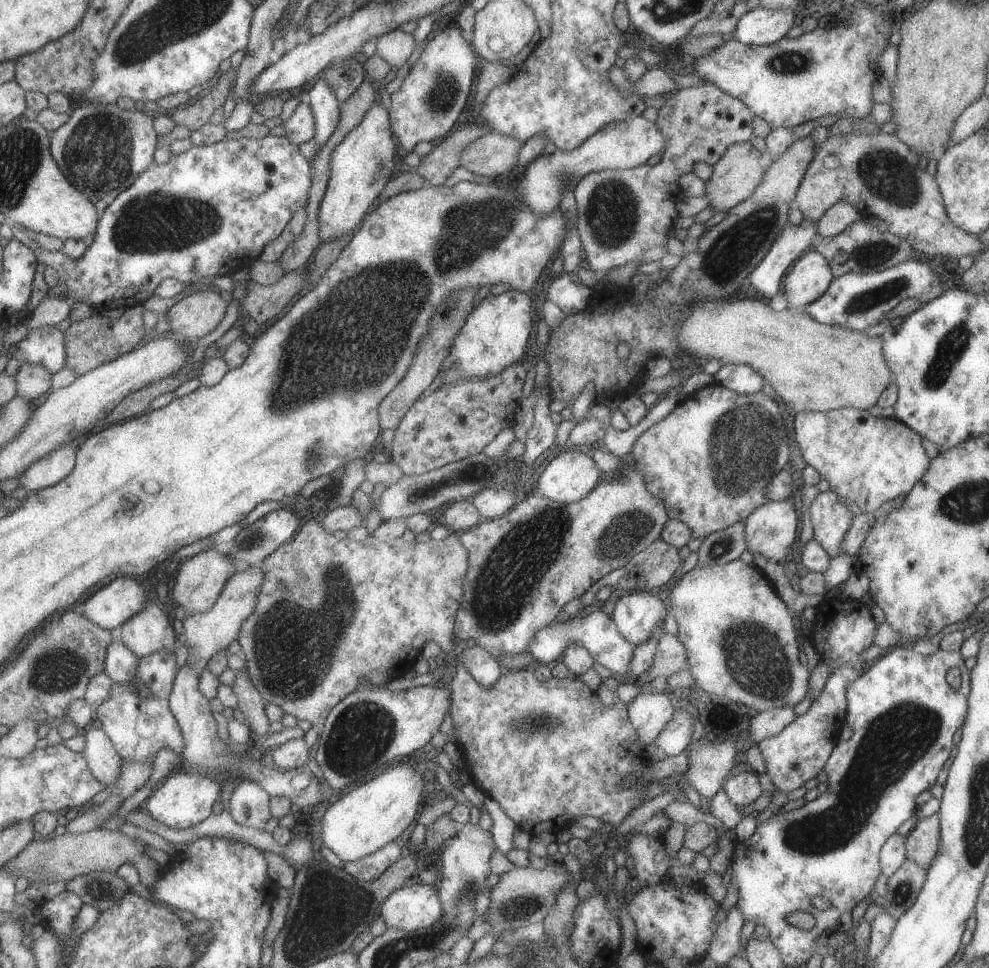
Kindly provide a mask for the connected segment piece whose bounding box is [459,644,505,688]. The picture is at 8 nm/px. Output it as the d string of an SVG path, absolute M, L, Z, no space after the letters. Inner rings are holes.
M475 645L465 648L459 653L460 662L467 666L467 670L471 672L473 678L483 684L485 688L493 688L497 680L505 673L505 670L499 666L499 662L495 657L483 648L483 646Z

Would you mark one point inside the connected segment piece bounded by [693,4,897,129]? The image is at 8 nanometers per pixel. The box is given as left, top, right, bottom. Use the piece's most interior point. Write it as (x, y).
(820, 73)

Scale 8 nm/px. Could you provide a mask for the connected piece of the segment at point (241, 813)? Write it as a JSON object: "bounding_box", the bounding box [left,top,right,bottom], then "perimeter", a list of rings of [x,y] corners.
{"bounding_box":[230,780,272,830],"perimeter":[[[253,780],[238,782],[230,800],[230,812],[241,826],[265,830],[272,817],[271,794]]]}

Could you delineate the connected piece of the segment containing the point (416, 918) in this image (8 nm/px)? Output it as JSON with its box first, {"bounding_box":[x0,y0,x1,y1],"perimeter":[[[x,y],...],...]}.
{"bounding_box":[378,880,443,932],"perimeter":[[[415,880],[390,894],[378,915],[388,928],[411,932],[429,928],[443,913],[439,889]]]}

